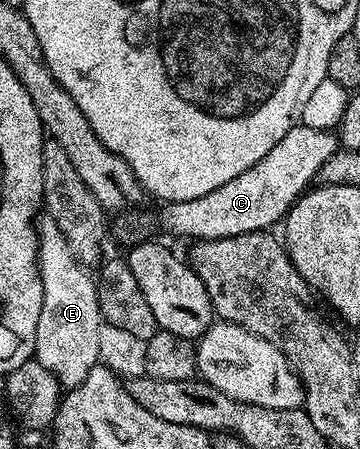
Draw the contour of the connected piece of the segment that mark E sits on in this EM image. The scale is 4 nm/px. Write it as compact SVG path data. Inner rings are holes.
M50 217L38 220L39 233L39 272L43 296L41 297L41 317L37 317L37 337L35 338L34 362L41 364L49 373L55 375L60 388L70 389L81 385L89 373L99 363L99 350L97 349L97 333L103 323L103 315L99 311L97 301L96 280L86 266L80 263L73 249L69 249L69 241L65 241L65 233L57 229L57 225Z

